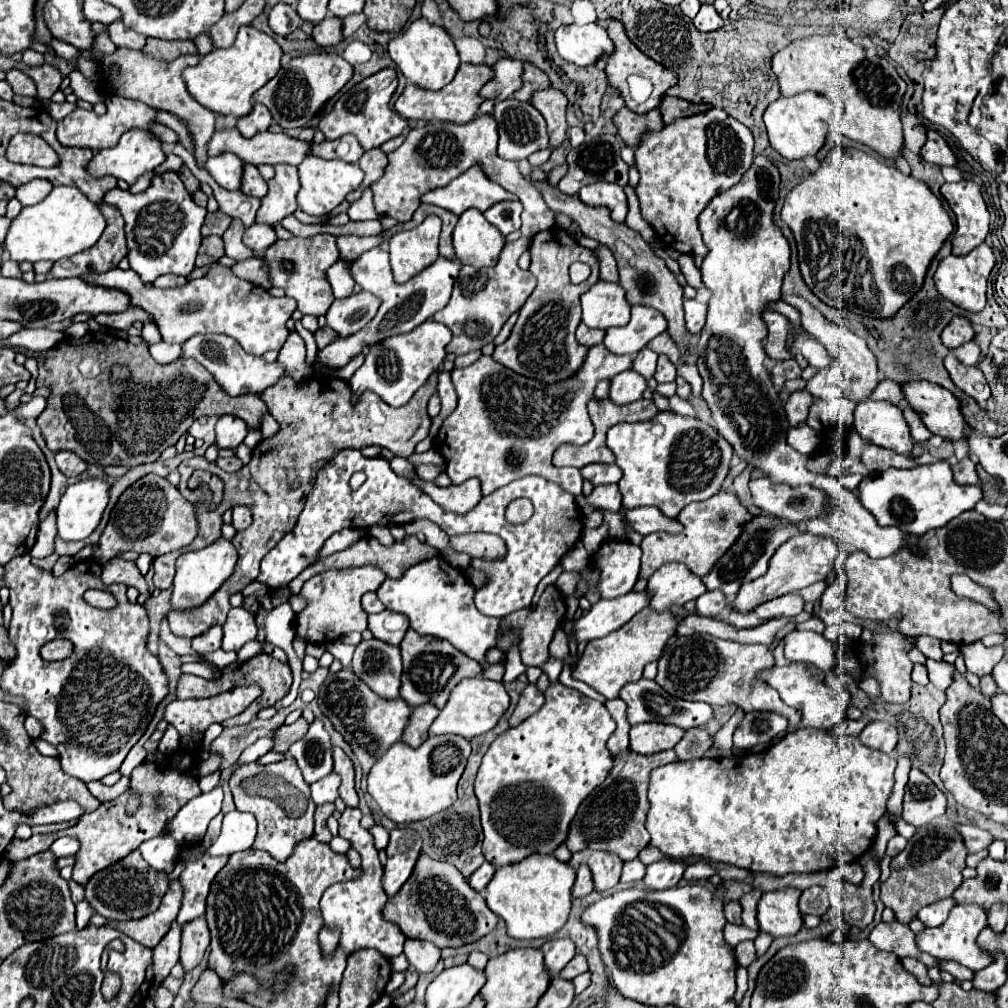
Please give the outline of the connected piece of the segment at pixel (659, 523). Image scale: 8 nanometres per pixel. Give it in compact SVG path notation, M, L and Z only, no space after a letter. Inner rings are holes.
M651 507L627 509L625 519L629 521L631 529L637 531L639 535L643 535L643 537L649 535L649 533L655 533L655 531L669 531L669 533L681 531L679 521L663 517L663 513L659 513L657 509L651 509Z

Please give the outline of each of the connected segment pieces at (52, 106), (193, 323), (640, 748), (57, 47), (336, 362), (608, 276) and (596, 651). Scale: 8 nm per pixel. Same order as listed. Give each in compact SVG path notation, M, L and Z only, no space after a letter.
M67 101L63 103L51 102L48 106L48 112L53 119L60 121L75 109L76 105Z
M219 263L211 265L207 275L171 289L145 287L133 269L123 271L115 268L107 273L85 273L81 279L93 287L119 289L127 293L129 303L143 309L153 319L165 343L185 343L189 337L199 333L221 333L233 337L251 355L263 355L265 351L273 349L279 351L289 335L285 323L297 309L295 301L289 297L271 297L267 289L239 279L231 267L223 267Z
M663 723L633 725L629 731L629 747L635 753L651 755L657 751L673 749L683 737L683 733L685 733L683 729L675 725L663 725Z
M53 39L53 51L59 55L59 57L63 57L63 59L67 59L67 61L75 61L77 59L77 55L79 55L79 51L73 47L73 45L69 45L69 43L61 43L61 41L57 41L57 39Z
M375 247L367 253L363 253L361 257L349 261L349 271L351 271L351 277L355 279L355 283L359 283L365 291L371 291L373 295L377 295L381 299L381 307L379 307L379 313L375 315L375 319L367 327L363 327L361 331L357 331L349 337L339 337L337 341L331 341L327 347L319 349L317 361L329 369L341 369L353 357L357 357L363 351L363 347L371 347L375 343L385 341L387 337L413 331L417 325L431 319L439 309L443 309L447 305L455 277L459 275L459 269L461 269L461 263L457 259L443 261L443 257L439 257L433 265L423 269L411 281L399 285L393 281L387 251L383 251L381 247Z
M601 245L595 249L595 257L599 261L599 279L615 283L619 279L619 275L617 275L617 263L615 263L613 253L605 245Z
M647 605L621 629L609 633L603 639L589 641L579 665L573 669L573 679L587 683L589 687L593 687L597 693L605 695L607 699L615 699L619 689L625 683L641 679L643 667L649 661L661 657L661 651L663 651L667 639L675 635L675 625L677 625L677 621L671 617L671 613L665 613L665 611L659 613L651 605Z

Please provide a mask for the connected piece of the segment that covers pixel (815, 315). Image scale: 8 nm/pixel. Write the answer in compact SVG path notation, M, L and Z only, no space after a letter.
M781 295L781 301L793 305L799 315L801 315L801 325L803 329L813 335L825 349L827 353L831 355L831 367L827 369L821 369L817 371L809 381L807 381L807 391L817 397L817 399L829 399L837 393L845 395L847 399L855 401L855 403L861 403L863 399L867 399L873 389L877 387L879 379L877 379L877 361L875 361L875 355L869 351L867 343L857 337L855 333L847 331L847 329L841 329L839 325L827 321L819 311L815 311L803 297L797 297L797 295Z

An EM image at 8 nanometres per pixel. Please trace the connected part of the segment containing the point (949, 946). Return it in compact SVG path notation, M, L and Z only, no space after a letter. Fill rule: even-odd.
M955 905L943 925L939 925L935 929L923 929L921 933L915 935L915 943L917 943L919 951L929 953L935 959L957 961L959 965L977 973L993 963L993 957L985 949L977 947L977 935L983 929L985 929L985 911L981 905Z

